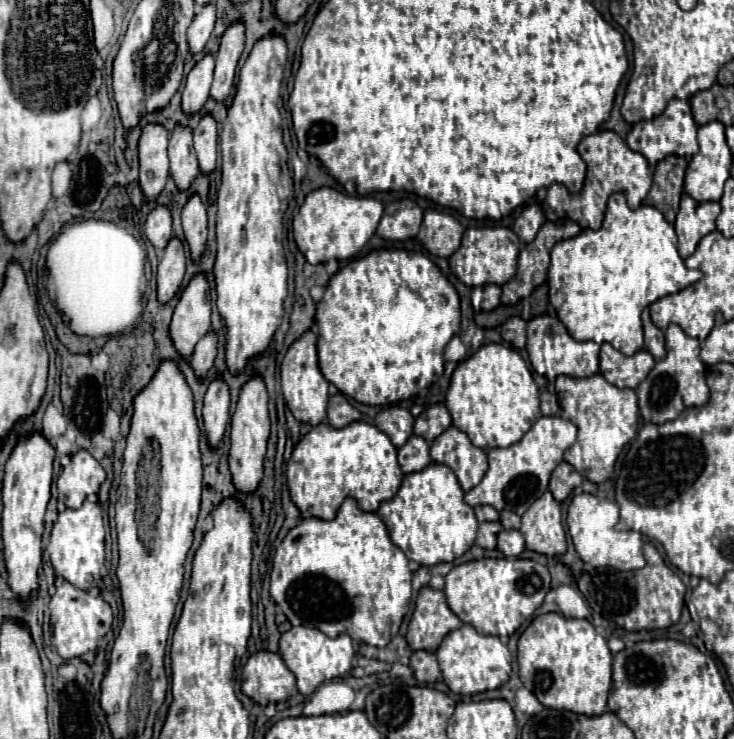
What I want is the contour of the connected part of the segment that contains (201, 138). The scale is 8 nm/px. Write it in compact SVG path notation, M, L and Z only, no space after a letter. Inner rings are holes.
M206 113L202 115L198 127L194 129L194 149L198 155L200 171L204 175L216 167L216 141L218 141L216 121L210 113Z

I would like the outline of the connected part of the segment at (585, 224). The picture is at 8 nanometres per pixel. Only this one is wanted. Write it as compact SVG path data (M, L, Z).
M598 131L594 135L588 135L580 141L578 153L588 165L588 175L584 181L584 187L578 195L570 195L560 183L554 183L546 191L546 199L542 203L544 215L548 221L560 221L562 215L576 221L582 229L598 229L604 219L606 201L612 193L624 193L628 199L630 209L638 209L642 201L646 199L650 185L652 185L652 173L650 165L644 155L628 149L626 141L618 137L614 131Z

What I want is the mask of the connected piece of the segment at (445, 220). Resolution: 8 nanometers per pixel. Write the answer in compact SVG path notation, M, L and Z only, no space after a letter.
M426 211L418 239L432 255L450 257L458 249L462 233L464 227L456 217L442 211Z

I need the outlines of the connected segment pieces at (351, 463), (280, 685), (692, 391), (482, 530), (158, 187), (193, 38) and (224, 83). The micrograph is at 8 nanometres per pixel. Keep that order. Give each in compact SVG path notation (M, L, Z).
M354 421L342 429L334 429L328 423L320 423L312 427L294 447L292 457L288 461L288 469L286 469L290 497L296 503L296 507L304 513L304 501L306 501L306 509L320 519L334 519L340 503L346 497L354 497L362 511L376 511L382 501L388 501L390 497L394 497L394 493L398 491L398 485L402 483L402 477L404 473L400 471L400 465L396 459L396 447L392 445L392 441L384 431L380 431L376 425L370 425L366 421Z
M258 651L242 669L242 691L260 705L286 701L294 689L296 677L278 653Z
M670 325L666 329L666 349L668 355L656 361L648 377L636 387L642 417L646 421L654 421L656 425L672 421L690 405L704 405L710 397L704 381L704 363L700 367L700 341L696 337L688 337L678 325Z
M492 521L492 523L480 523L478 527L478 537L476 543L484 549L494 549L496 547L496 537L502 531L500 521Z
M148 123L142 129L138 153L140 153L140 187L146 199L156 199L170 177L166 145L168 131L162 125Z
M206 3L196 11L192 25L188 29L188 45L190 45L192 53L198 53L204 49L212 29L214 29L214 21L216 21L216 5L214 3Z
M234 21L230 27L226 27L222 39L220 39L220 49L216 51L216 71L214 71L214 83L210 89L210 95L216 101L226 99L234 85L234 75L236 75L236 65L238 59L244 51L244 23Z

